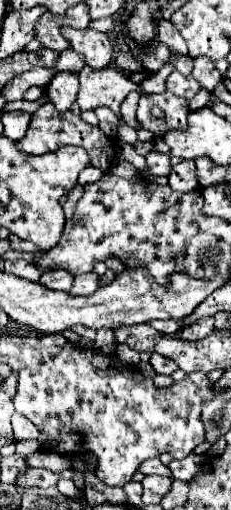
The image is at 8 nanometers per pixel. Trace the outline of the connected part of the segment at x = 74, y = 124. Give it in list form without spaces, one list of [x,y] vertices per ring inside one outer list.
[[[40,103],[40,107],[32,113],[32,119],[30,119],[30,125],[28,125],[28,133],[18,141],[18,147],[28,153],[28,155],[42,155],[42,153],[48,153],[48,151],[56,151],[58,147],[62,145],[76,145],[76,147],[84,147],[90,155],[90,163],[102,171],[108,171],[112,161],[114,161],[114,155],[116,155],[116,141],[114,139],[108,139],[100,127],[92,127],[88,123],[84,123],[80,117],[72,115],[70,111],[56,111],[52,103]]]

